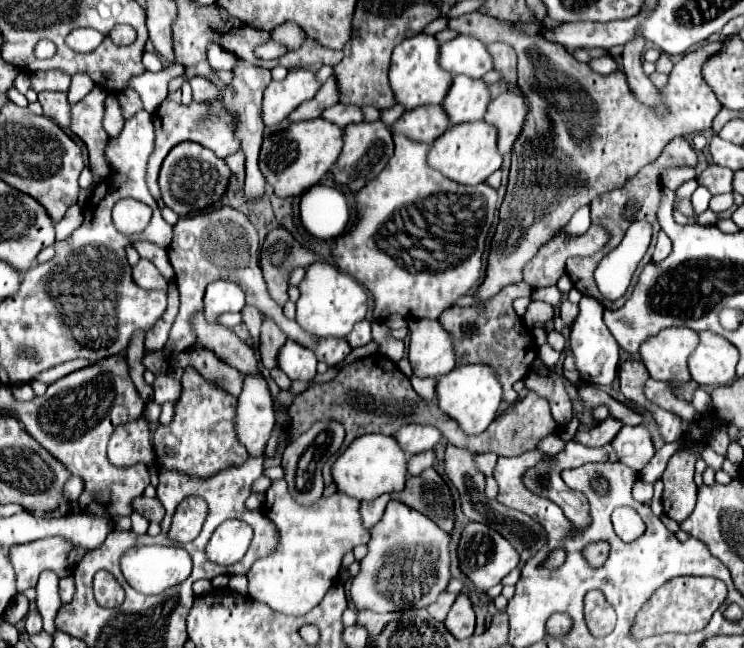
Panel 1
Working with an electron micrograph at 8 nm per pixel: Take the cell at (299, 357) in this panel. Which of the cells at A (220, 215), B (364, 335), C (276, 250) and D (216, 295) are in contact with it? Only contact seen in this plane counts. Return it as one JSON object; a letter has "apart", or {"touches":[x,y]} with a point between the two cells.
{"A":{"touches":[304,347]},"B":"apart","C":"apart","D":"apart"}

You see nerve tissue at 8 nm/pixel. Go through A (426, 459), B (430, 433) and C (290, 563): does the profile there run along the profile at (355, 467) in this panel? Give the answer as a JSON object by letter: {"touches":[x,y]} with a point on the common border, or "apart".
{"A":{"touches":[407,466]},"B":{"touches":[399,445]},"C":{"touches":[348,495]}}

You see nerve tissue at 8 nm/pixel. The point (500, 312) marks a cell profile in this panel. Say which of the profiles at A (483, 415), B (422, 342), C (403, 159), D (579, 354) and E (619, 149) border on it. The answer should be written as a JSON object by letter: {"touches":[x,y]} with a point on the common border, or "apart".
{"A":{"touches":[489,368]},"B":{"touches":[451,339]},"C":{"touches":[444,310]},"D":"apart","E":{"touches":[501,289]}}

